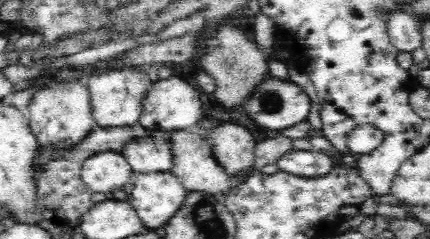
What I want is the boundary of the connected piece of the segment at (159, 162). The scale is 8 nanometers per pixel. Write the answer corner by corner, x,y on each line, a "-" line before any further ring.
142,138
132,142
121,153
139,175
168,174
174,172
175,154
166,142
159,138

